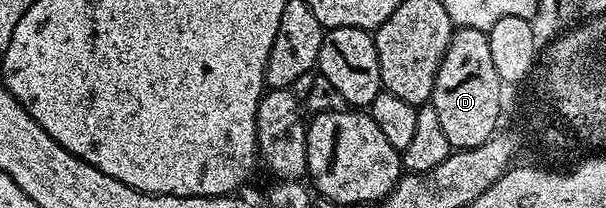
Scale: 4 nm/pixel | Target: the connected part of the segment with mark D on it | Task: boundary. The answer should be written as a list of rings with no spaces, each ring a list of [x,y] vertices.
[[[462,27],[452,32],[452,40],[438,65],[438,73],[434,77],[434,89],[430,106],[438,112],[442,130],[446,132],[446,141],[454,149],[480,147],[498,130],[496,122],[500,119],[500,90],[502,84],[498,77],[498,69],[494,69],[494,60],[490,54],[490,41],[487,34],[478,28]]]

